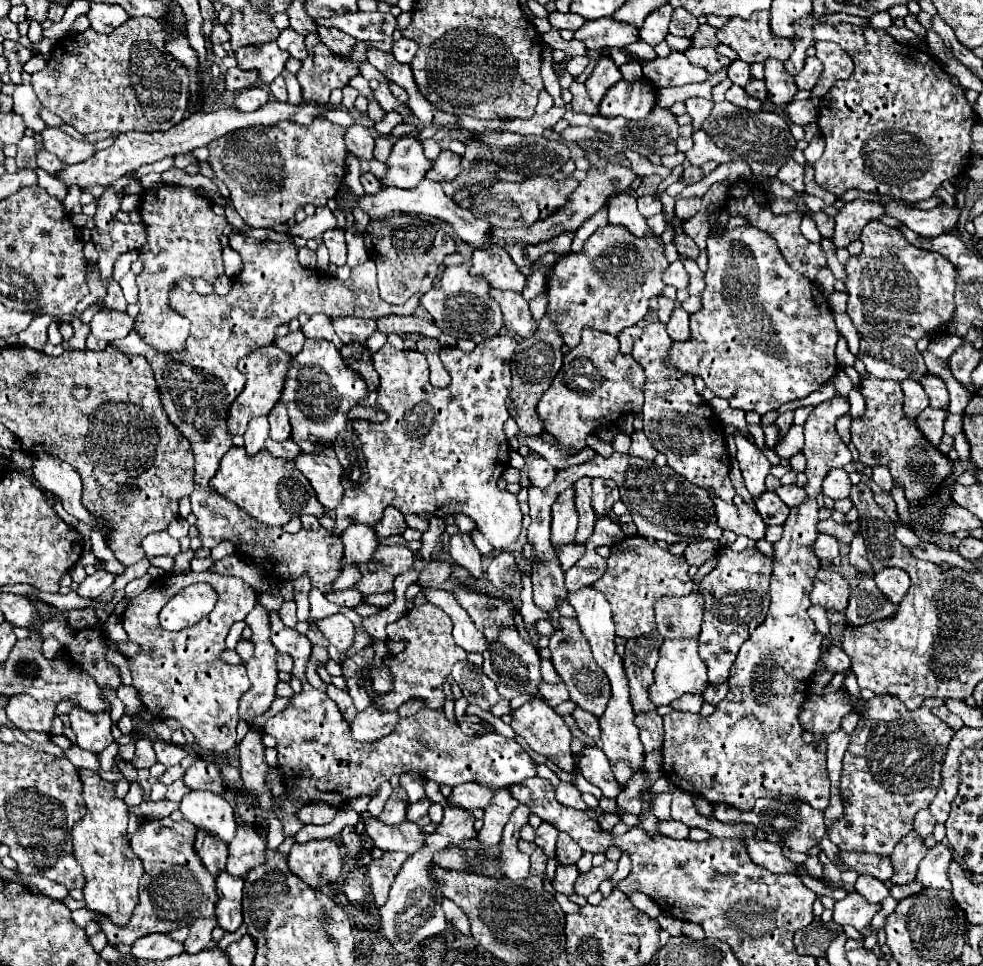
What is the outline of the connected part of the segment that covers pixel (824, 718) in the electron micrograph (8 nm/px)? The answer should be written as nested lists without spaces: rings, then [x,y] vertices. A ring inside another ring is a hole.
[[[844,687],[826,697],[808,695],[802,705],[800,725],[804,731],[814,733],[814,743],[820,743],[832,731],[840,727],[840,719],[852,711],[852,705],[844,697]]]

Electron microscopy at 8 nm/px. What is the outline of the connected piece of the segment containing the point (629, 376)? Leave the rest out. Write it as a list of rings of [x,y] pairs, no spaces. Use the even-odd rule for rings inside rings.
[[[584,327],[580,345],[564,355],[562,369],[556,373],[536,409],[550,435],[562,445],[580,451],[592,431],[614,425],[622,415],[640,415],[642,405],[644,369],[640,363],[632,355],[620,353],[620,343],[614,335]]]

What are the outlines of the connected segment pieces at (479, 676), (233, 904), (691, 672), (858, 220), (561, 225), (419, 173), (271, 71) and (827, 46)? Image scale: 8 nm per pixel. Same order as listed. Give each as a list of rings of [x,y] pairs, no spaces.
[[[468,661],[456,663],[456,667],[452,669],[452,677],[464,691],[464,697],[472,705],[478,705],[480,709],[490,711],[500,701],[500,695],[498,695],[494,683],[482,673],[480,667],[474,667]]]
[[[220,871],[216,877],[216,919],[226,931],[236,931],[242,925],[242,887],[244,877],[234,877],[228,871]]]
[[[666,639],[660,647],[658,665],[654,671],[654,683],[648,689],[650,701],[660,705],[670,705],[674,699],[678,699],[684,693],[702,693],[708,687],[706,679],[706,665],[698,657],[698,641],[696,639]]]
[[[848,201],[836,215],[836,231],[831,239],[836,247],[846,247],[848,243],[860,239],[862,227],[884,215],[884,207],[870,201]]]
[[[594,153],[588,155],[588,161],[592,163],[592,167],[588,169],[588,177],[584,181],[580,181],[580,185],[568,197],[568,201],[566,201],[564,207],[560,207],[558,211],[554,211],[548,219],[540,219],[534,225],[524,227],[524,229],[496,229],[496,243],[516,243],[516,239],[520,239],[520,243],[532,243],[532,245],[536,245],[536,243],[542,243],[542,241],[550,241],[552,237],[558,237],[560,233],[576,231],[588,217],[592,217],[594,213],[598,213],[604,207],[604,203],[606,203],[606,199],[610,195],[616,195],[620,191],[628,189],[630,183],[632,183],[632,179],[636,177],[630,167],[608,163],[608,161],[600,159],[600,157],[596,157]]]
[[[402,137],[394,143],[386,167],[388,173],[382,179],[382,187],[396,185],[400,189],[412,189],[424,179],[432,161],[424,157],[422,145],[414,137]]]
[[[262,43],[260,47],[244,47],[236,51],[238,67],[244,71],[258,71],[258,79],[266,85],[272,83],[282,71],[284,63],[290,59],[288,51],[282,51],[276,43]]]
[[[816,41],[816,57],[822,61],[824,69],[822,75],[818,79],[818,83],[814,85],[814,89],[810,91],[810,99],[816,103],[820,101],[828,89],[834,85],[834,81],[838,79],[848,79],[854,71],[854,63],[848,57],[846,51],[842,51],[840,45],[836,43],[826,43],[826,41]]]

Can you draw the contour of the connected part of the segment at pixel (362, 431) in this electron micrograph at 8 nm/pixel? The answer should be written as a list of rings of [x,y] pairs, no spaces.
[[[494,335],[476,345],[474,351],[466,353],[458,347],[446,347],[440,351],[440,359],[452,377],[446,389],[430,385],[430,371],[426,357],[420,351],[398,351],[386,343],[380,351],[372,353],[374,369],[380,375],[378,403],[376,409],[384,411],[388,419],[384,423],[354,421],[354,429],[362,441],[362,451],[368,465],[368,481],[346,489],[340,507],[336,509],[335,528],[332,533],[341,535],[350,523],[376,525],[386,507],[396,507],[402,513],[430,513],[446,517],[464,513],[474,519],[482,535],[492,543],[494,549],[508,549],[522,533],[523,514],[516,495],[502,493],[496,481],[508,467],[508,439],[502,433],[504,421],[510,417],[506,397],[512,387],[510,361],[516,349],[516,339],[510,335]]]

